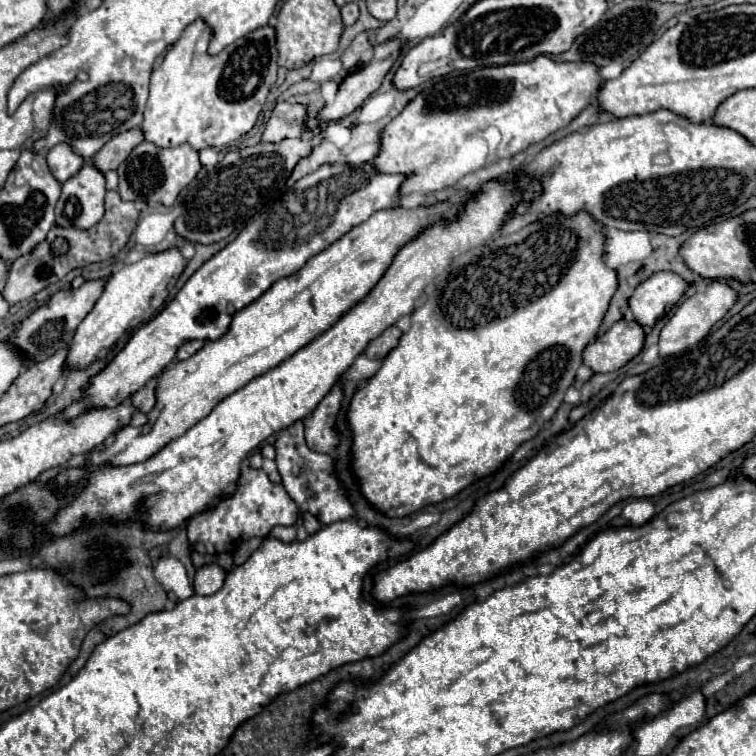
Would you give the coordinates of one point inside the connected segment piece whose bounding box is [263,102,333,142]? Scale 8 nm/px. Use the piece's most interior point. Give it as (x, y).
(288, 120)

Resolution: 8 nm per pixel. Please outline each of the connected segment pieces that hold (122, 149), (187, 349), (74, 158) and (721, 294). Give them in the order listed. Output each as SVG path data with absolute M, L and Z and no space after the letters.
M131 128L127 132L121 132L119 136L113 136L93 158L91 162L95 164L95 168L99 168L101 172L107 170L117 170L119 164L129 156L129 152L143 142L143 132L141 128Z
M189 340L189 342L185 342L179 348L179 352L177 352L177 360L185 360L185 358L193 356L201 346L203 346L203 340Z
M57 144L47 152L47 164L59 182L75 176L75 172L79 172L79 168L83 166L83 162L85 162L83 156L75 154L69 144Z
M713 280L711 284L707 284L707 288L703 292L697 292L695 296L687 298L683 304L677 306L675 314L669 318L669 322L661 330L661 336L659 336L659 354L661 356L681 354L689 346L701 342L711 332L711 328L733 308L735 302L737 302L737 292L727 282Z

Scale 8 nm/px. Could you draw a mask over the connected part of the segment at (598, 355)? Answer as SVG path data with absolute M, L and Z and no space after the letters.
M619 320L615 322L603 336L589 342L583 350L583 364L589 366L593 372L615 372L625 366L633 356L639 354L643 346L643 328L635 320Z

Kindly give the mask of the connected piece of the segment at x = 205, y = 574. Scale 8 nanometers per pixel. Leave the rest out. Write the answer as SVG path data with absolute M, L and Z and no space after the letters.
M209 564L209 566L199 568L197 576L195 576L195 582L193 582L195 594L199 594L199 596L215 594L223 586L225 576L227 576L227 572L217 564Z

